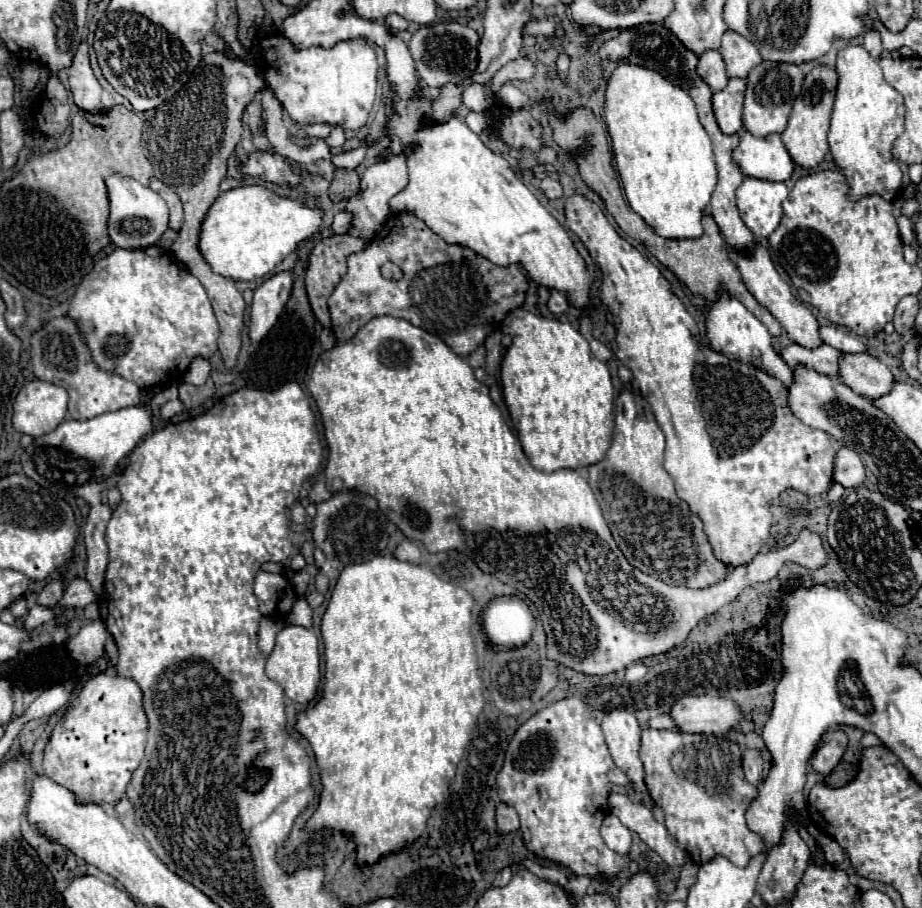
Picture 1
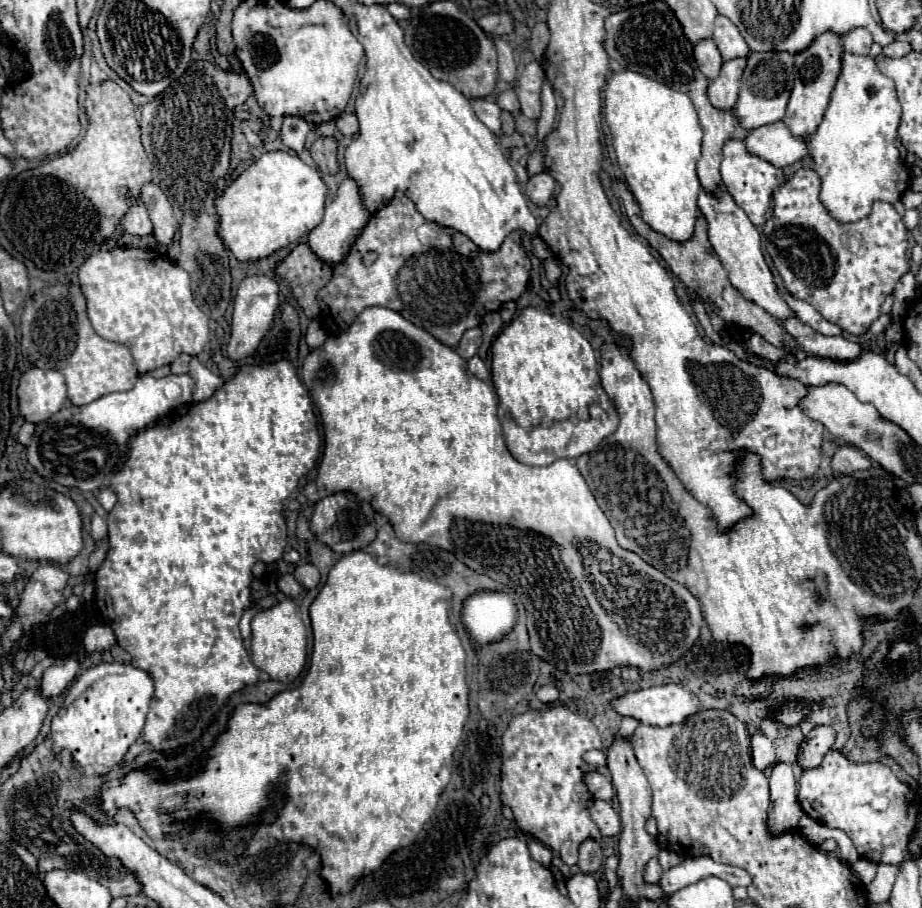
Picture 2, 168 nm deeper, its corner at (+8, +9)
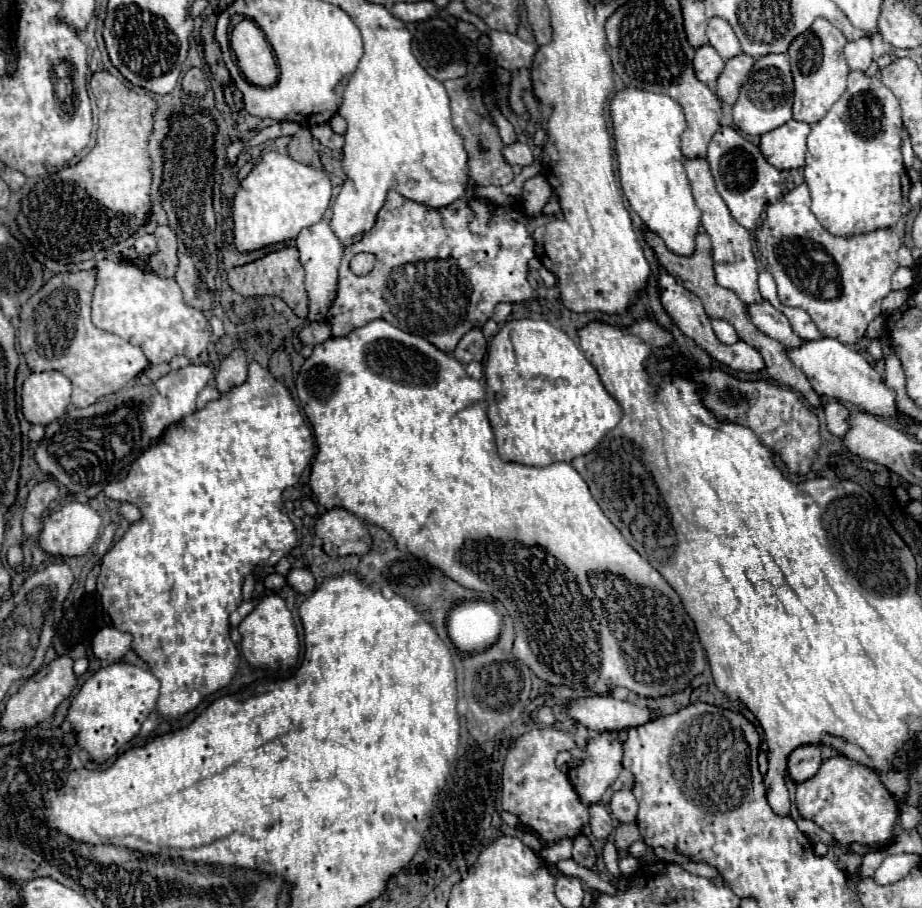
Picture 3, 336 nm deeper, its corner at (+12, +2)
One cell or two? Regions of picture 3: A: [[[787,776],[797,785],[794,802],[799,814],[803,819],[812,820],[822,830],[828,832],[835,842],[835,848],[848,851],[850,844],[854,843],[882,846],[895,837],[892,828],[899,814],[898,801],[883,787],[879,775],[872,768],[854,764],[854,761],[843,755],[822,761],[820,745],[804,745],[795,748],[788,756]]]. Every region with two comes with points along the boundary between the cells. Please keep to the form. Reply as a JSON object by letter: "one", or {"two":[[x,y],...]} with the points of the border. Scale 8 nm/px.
{"A":{"two":[[822,761],[813,775],[796,784]]}}

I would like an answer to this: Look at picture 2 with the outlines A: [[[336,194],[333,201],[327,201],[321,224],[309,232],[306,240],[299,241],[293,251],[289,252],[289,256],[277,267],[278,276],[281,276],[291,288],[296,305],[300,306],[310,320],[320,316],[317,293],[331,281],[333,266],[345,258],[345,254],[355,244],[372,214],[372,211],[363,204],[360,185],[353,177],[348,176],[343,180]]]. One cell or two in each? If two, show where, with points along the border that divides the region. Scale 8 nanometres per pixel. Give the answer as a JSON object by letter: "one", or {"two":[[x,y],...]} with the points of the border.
{"A":{"two":[[306,240],[310,248],[332,266]]}}

